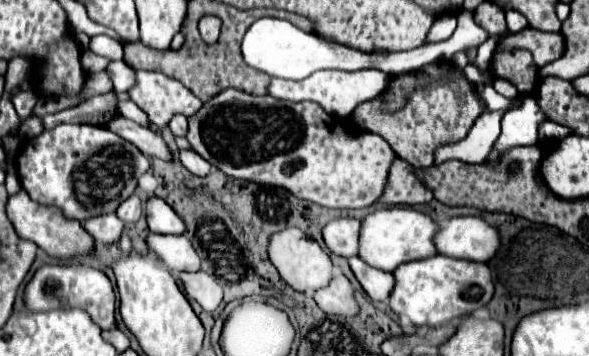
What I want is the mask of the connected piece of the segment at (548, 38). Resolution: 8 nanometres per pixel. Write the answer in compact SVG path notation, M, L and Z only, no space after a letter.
M525 27L519 33L513 33L513 35L507 35L505 39L501 39L495 53L505 53L505 51L513 51L513 49L531 51L535 67L541 69L543 65L547 65L563 55L565 41L563 41L561 33L545 33L545 31L537 31L533 27Z

